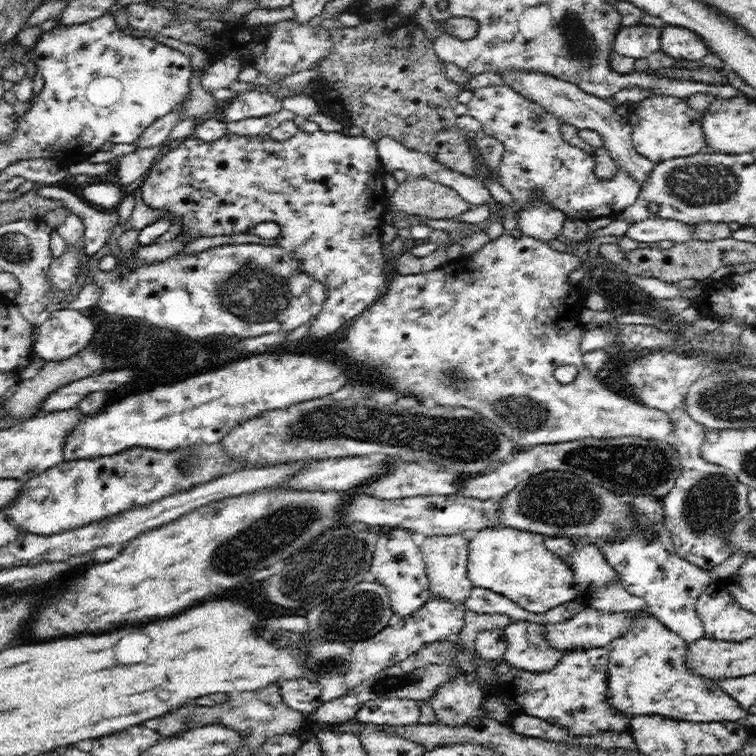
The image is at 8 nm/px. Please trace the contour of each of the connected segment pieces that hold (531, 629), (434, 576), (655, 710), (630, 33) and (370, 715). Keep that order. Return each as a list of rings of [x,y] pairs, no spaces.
[[[534,620],[515,621],[505,628],[508,646],[503,657],[524,670],[550,670],[560,658],[560,648],[550,644],[545,625]]]
[[[462,533],[453,535],[434,535],[426,537],[420,545],[424,562],[427,566],[427,575],[430,579],[432,595],[438,598],[447,598],[452,602],[465,600],[474,588],[474,583],[468,578],[469,541]]]
[[[646,615],[641,628],[607,644],[610,654],[606,668],[606,705],[628,720],[632,717],[658,715],[701,723],[738,721],[746,717],[748,714],[717,682],[704,680],[686,669],[686,644],[678,633],[668,630],[651,615]]]
[[[648,25],[619,29],[612,50],[634,59],[647,58],[661,50],[661,29]]]
[[[377,698],[357,712],[356,721],[405,729],[419,723],[420,709],[416,702],[406,698]]]

